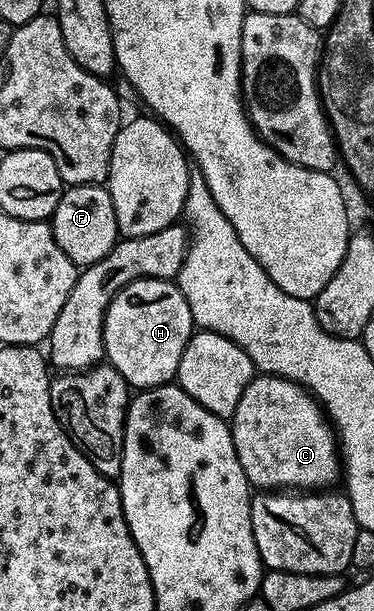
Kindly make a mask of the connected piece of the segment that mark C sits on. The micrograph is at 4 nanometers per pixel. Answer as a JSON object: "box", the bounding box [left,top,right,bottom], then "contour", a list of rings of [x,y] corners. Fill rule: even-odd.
{"box":[230,375,342,491],"contour":[[[267,375],[254,376],[238,400],[237,409],[230,418],[230,428],[238,463],[242,463],[249,486],[257,490],[324,491],[341,480],[342,458],[332,422],[324,416],[320,402],[293,381]]]}

